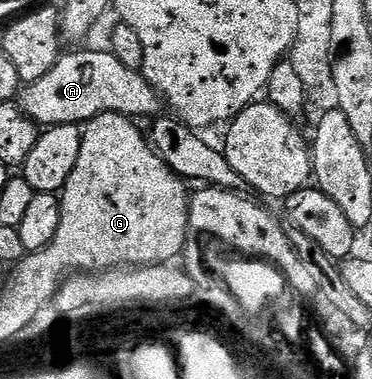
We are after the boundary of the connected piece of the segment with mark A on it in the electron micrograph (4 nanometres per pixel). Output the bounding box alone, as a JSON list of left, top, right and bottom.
[21,48,161,128]

